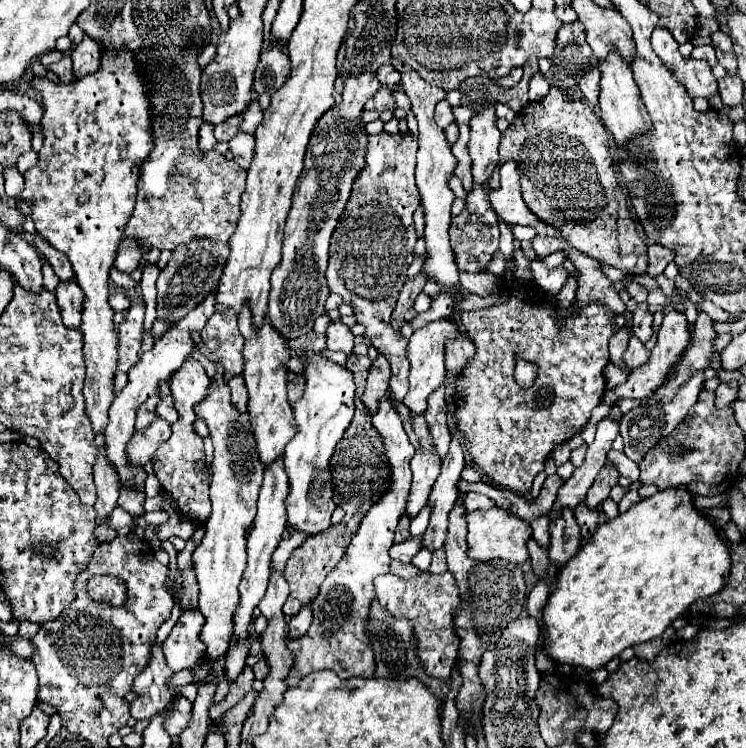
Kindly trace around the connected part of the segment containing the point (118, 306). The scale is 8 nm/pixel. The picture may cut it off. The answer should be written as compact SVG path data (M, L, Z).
M116 290L116 292L110 296L110 306L114 308L114 312L122 312L122 310L126 310L126 308L130 306L130 300L128 300L128 296L126 296L124 292Z

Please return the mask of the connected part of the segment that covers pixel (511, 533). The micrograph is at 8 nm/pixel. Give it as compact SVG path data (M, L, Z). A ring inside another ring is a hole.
M492 506L488 510L474 510L466 512L466 524L468 524L468 556L472 560L492 560L492 558L504 558L514 564L522 564L528 558L526 542L532 538L532 528L524 520L518 520L516 516L510 516L502 512L502 508Z

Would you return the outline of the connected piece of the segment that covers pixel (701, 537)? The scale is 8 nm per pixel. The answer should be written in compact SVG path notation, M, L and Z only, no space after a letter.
M666 488L666 490L660 490L658 494L650 496L650 498L644 498L642 502L638 502L636 506L632 506L628 512L624 514L618 514L614 520L608 520L604 522L596 532L594 536L582 544L582 548L576 552L576 556L566 562L558 576L556 576L556 588L554 592L548 596L548 602L542 610L542 618L544 618L544 626L546 626L546 636L544 636L544 652L548 658L552 658L556 664L570 664L570 666L582 666L586 670L598 670L598 668L604 668L612 658L620 656L622 650L630 648L630 646L636 646L636 644L642 644L642 642L648 642L656 636L660 636L682 612L688 610L688 606L698 600L698 598L706 598L706 596L712 596L714 592L720 592L722 586L726 584L728 580L728 574L730 574L730 552L726 548L726 544L718 538L716 534L716 528L712 526L712 522L702 516L694 506L692 506L692 494L686 492L686 488Z

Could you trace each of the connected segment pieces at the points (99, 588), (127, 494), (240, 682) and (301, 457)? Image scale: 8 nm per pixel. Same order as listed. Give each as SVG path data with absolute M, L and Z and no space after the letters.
M98 576L98 580L92 580L88 592L94 600L106 600L110 604L122 604L122 600L126 600L126 588L122 588L118 580L110 580L110 576Z
M120 490L118 506L124 508L126 512L134 514L144 514L144 492L134 492L134 490Z
M246 666L244 668L244 672L238 676L238 680L230 686L230 692L228 692L228 696L216 706L214 704L214 708L210 708L210 720L218 720L226 710L230 710L246 692L250 692L252 690L252 682L254 682L254 674L252 674L252 668L250 666Z
M296 352L302 354L308 364L304 370L306 376L306 392L294 404L294 418L298 424L298 432L294 440L286 446L284 470L288 474L290 492L286 498L286 514L288 526L292 530L304 532L306 536L316 536L330 526L330 516L336 508L332 502L332 474L330 474L330 458L344 436L344 430L350 426L354 416L354 376L348 368L326 360L316 352Z

